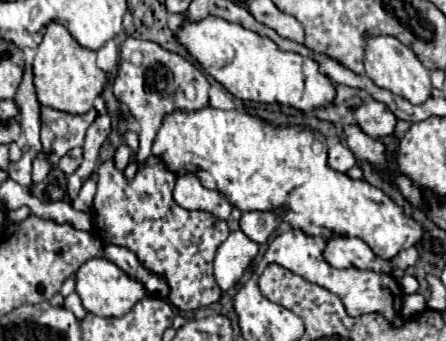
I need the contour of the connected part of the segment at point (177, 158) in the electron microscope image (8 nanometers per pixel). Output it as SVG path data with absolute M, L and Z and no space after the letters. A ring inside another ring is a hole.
M204 107L190 113L174 111L162 119L162 127L152 143L152 155L160 157L166 169L176 175L194 173L204 187L218 189L226 201L240 211L272 211L292 227L300 227L306 235L324 239L334 235L358 237L374 251L374 255L386 261L420 243L424 237L424 229L414 219L406 217L404 211L380 189L368 185L366 181L354 181L344 173L332 171L326 165L326 137L304 125L274 125L242 109L222 111Z

